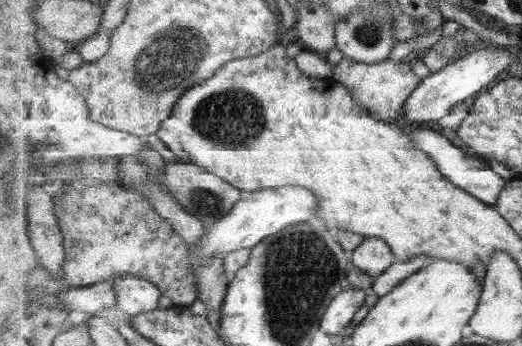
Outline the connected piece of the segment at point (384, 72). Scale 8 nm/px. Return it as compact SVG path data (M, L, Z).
M344 57L333 66L332 79L347 86L356 101L364 106L364 110L370 116L390 122L401 116L400 111L404 109L408 98L422 83L422 79L414 73L412 66L389 58L380 63L361 64L359 61Z

